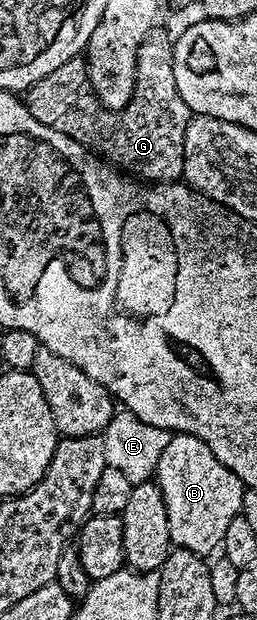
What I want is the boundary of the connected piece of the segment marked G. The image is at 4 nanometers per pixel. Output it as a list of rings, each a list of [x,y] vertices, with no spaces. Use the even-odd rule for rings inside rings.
[[[77,58],[50,70],[46,78],[27,89],[26,107],[42,126],[77,140],[107,163],[141,176],[144,182],[170,184],[183,177],[186,126],[194,113],[178,94],[174,64],[136,64],[136,85],[130,102],[121,112],[111,112],[92,95],[85,61]]]

